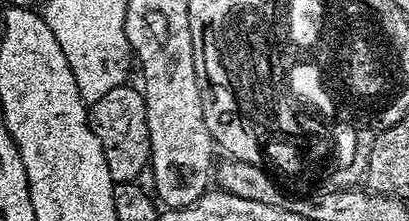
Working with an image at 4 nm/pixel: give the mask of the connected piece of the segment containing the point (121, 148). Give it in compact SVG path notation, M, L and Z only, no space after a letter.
M132 85L113 87L111 93L103 93L99 101L91 104L89 111L89 125L92 127L95 137L99 137L99 145L103 145L103 157L107 157L107 169L111 169L111 177L114 183L132 183L140 180L141 174L146 174L149 167L149 150L151 149L151 137L147 133L147 109L145 108L145 96Z

